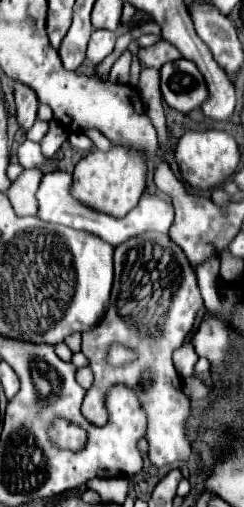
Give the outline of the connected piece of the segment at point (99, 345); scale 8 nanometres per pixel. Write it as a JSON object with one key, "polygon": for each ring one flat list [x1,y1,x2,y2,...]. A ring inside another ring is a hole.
{"polygon":[[145,232,115,246,115,280,111,290,111,306,105,318,93,330,83,334,83,354,89,358,89,366,95,374,93,386,87,390,81,412,93,426,105,426,109,420,105,408,105,396,109,386,125,384,137,392,139,404,147,414,148,457,155,466,173,464,175,460,189,460,191,444,185,438,185,418,189,416,189,398,181,392,181,378,175,372,171,354,183,344,191,332,197,312,203,306,203,298,197,286,195,270,185,258,185,252,167,236,157,232],[159,306,159,330,149,332,143,326,145,310],[111,344,123,344,133,350,137,358,121,368,107,364,107,350]]}

